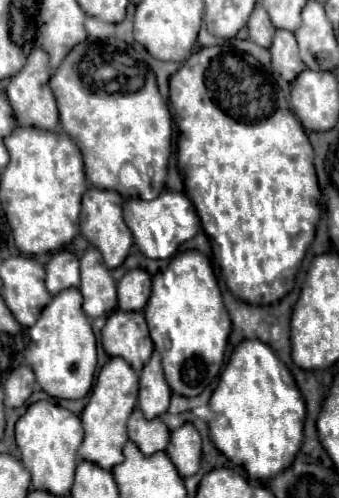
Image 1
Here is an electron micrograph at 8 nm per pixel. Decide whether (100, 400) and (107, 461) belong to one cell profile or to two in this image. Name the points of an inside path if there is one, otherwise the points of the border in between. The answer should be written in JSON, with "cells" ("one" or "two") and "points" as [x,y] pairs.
{"cells":"one","points":[[103,407],[102,423]]}

